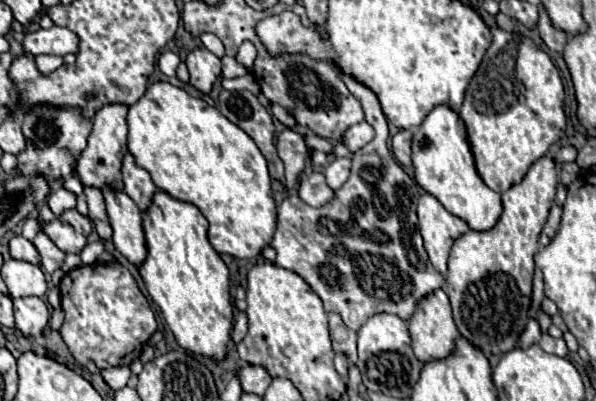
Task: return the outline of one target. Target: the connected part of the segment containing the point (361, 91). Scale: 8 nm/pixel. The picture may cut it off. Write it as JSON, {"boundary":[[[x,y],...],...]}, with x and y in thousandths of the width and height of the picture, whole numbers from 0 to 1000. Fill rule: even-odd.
{"boundary":[[[569,180],[569,190],[582,209],[586,229],[592,229],[592,239],[606,254],[612,274],[612,299],[629,324],[629,344],[612,369],[596,379],[586,449],[579,454],[579,464],[572,464],[562,479],[559,499],[549,514],[522,519],[498,484],[482,489],[475,499],[475,509],[465,524],[468,544],[455,599],[455,618],[465,628],[461,638],[465,663],[498,678],[542,748],[545,773],[572,783],[579,813],[599,828],[616,793],[636,778],[663,783],[673,798],[686,798],[703,748],[743,718],[747,693],[720,658],[720,638],[710,618],[710,599],[700,569],[700,534],[696,534],[700,499],[703,499],[703,464],[693,444],[680,434],[680,424],[666,409],[656,374],[649,369],[653,324],[649,324],[649,294],[639,274],[636,244],[622,219],[609,214],[592,190],[576,180]]]}

